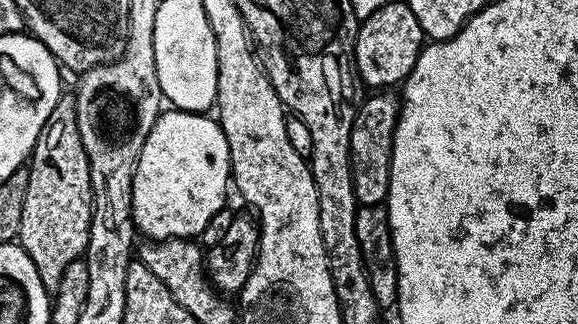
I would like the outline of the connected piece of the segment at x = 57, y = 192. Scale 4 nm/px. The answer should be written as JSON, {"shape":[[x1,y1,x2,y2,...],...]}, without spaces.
{"shape":[[62,94,55,102,55,110,47,114,47,122,43,122,43,130,27,167,29,181,27,198,23,198,19,243,31,262,35,262,43,286,47,290,56,290,63,278,63,270,84,257,93,217,91,170,87,150,83,150,83,138,79,138,77,101,72,95]]}

